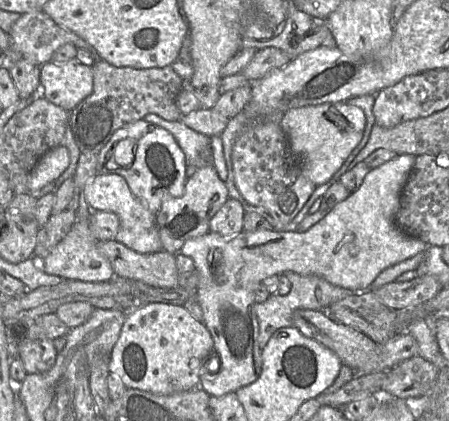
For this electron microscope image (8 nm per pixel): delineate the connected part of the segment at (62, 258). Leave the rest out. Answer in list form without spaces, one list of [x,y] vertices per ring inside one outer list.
[[[77,221],[66,236],[42,261],[42,269],[50,275],[60,276],[69,280],[86,282],[106,282],[114,276],[114,270],[109,260],[98,250],[98,240],[90,229],[90,222]]]

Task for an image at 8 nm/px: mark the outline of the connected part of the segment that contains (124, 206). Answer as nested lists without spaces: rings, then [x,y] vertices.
[[[96,174],[85,188],[85,198],[92,211],[110,211],[118,215],[120,227],[115,238],[117,242],[120,242],[127,248],[139,253],[155,253],[163,250],[156,223],[156,214],[149,211],[131,192],[127,182],[122,176],[119,174]]]

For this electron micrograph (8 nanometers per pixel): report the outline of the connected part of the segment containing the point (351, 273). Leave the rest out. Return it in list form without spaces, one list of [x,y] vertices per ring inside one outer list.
[[[398,155],[394,159],[387,161],[383,165],[370,170],[363,180],[362,185],[355,191],[351,192],[349,197],[333,207],[327,215],[320,220],[318,223],[313,225],[305,232],[298,231],[279,231],[276,229],[268,230],[257,230],[257,231],[242,231],[234,236],[223,236],[216,232],[208,231],[207,233],[188,239],[185,241],[183,246],[180,249],[180,253],[190,257],[195,264],[195,271],[197,274],[197,287],[196,287],[196,301],[199,303],[202,312],[203,318],[202,322],[205,324],[209,330],[213,341],[214,341],[214,355],[213,362],[208,365],[208,368],[205,368],[200,375],[200,385],[210,396],[222,396],[227,393],[233,393],[238,391],[240,388],[247,386],[254,381],[256,381],[262,369],[262,350],[259,346],[258,341],[258,320],[255,314],[254,305],[256,303],[255,291],[259,284],[266,278],[271,275],[280,275],[287,271],[292,271],[301,275],[317,275],[335,286],[339,286],[345,289],[352,291],[366,291],[369,289],[372,282],[375,278],[387,267],[392,266],[396,263],[399,263],[403,260],[411,258],[418,253],[424,252],[429,245],[423,242],[420,239],[411,237],[404,232],[402,232],[395,223],[395,217],[399,210],[400,204],[400,193],[406,183],[410,172],[414,166],[416,156],[414,155]]]

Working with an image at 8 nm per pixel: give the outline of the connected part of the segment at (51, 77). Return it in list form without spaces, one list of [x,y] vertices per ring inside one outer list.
[[[76,57],[63,63],[44,63],[40,68],[40,85],[44,98],[66,111],[71,111],[93,90],[92,67],[82,64]]]

